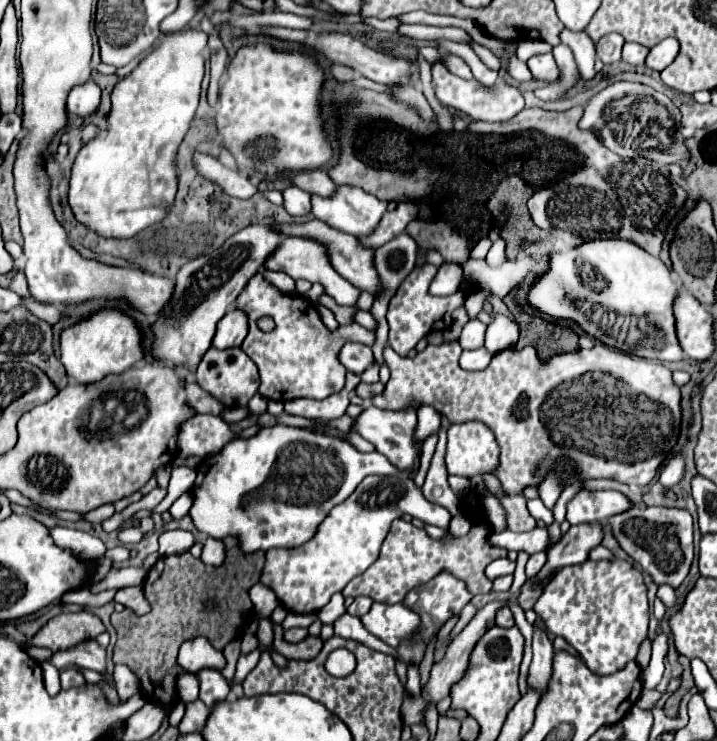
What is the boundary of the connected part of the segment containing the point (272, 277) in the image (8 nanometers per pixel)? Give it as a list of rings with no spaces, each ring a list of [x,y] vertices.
[[[262,270],[264,278],[268,278],[268,282],[272,282],[272,286],[276,286],[278,290],[284,290],[284,294],[300,294],[296,290],[294,280],[284,272],[274,272],[274,270]]]

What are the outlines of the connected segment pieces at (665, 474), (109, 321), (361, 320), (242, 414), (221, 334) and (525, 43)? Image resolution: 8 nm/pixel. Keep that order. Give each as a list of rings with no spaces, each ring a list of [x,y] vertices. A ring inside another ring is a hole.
[[[678,452],[672,454],[672,458],[668,458],[664,462],[664,468],[660,470],[658,478],[660,478],[660,484],[666,488],[666,490],[672,490],[674,486],[680,484],[682,476],[684,476],[684,460],[682,458],[676,458],[680,456]]]
[[[100,308],[88,318],[64,328],[60,334],[60,358],[70,382],[100,382],[108,374],[122,374],[136,362],[144,360],[144,356],[144,332],[138,322],[120,308]]]
[[[358,310],[358,314],[356,314],[356,318],[354,318],[358,324],[362,324],[364,328],[368,328],[368,330],[378,330],[378,322],[376,322],[376,318],[372,318],[372,314],[370,312],[364,312],[364,310]]]
[[[226,408],[226,410],[220,414],[220,418],[222,418],[224,422],[228,422],[228,424],[240,422],[240,420],[246,418],[246,416],[248,416],[248,408]]]
[[[234,308],[218,322],[218,330],[212,340],[212,346],[220,350],[240,346],[246,334],[248,334],[248,314],[244,314],[244,310]]]
[[[520,40],[520,44],[518,44],[518,58],[522,60],[522,62],[526,62],[532,54],[542,54],[542,52],[550,52],[552,50],[552,46],[548,44],[548,42],[542,42],[542,40]]]

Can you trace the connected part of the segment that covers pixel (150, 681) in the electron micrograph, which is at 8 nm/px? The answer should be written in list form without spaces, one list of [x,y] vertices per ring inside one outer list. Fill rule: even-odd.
[[[224,538],[226,558],[220,566],[204,566],[190,552],[170,554],[158,558],[150,568],[144,584],[144,596],[150,602],[150,612],[134,616],[130,608],[112,614],[112,626],[118,632],[114,646],[114,662],[126,664],[140,680],[140,690],[146,702],[156,706],[172,706],[178,700],[178,676],[186,670],[178,664],[180,644],[194,636],[208,636],[208,640],[224,648],[234,638],[242,636],[250,618],[254,616],[254,604],[248,590],[260,582],[264,568],[264,552],[242,554],[234,538]],[[204,600],[216,600],[218,612],[204,612]],[[128,640],[128,642],[126,642]],[[128,648],[128,650],[126,650]]]

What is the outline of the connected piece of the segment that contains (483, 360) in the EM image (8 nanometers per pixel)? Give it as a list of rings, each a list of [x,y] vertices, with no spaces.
[[[478,348],[478,350],[464,350],[460,356],[460,366],[464,370],[482,370],[490,364],[492,354],[486,348]]]

